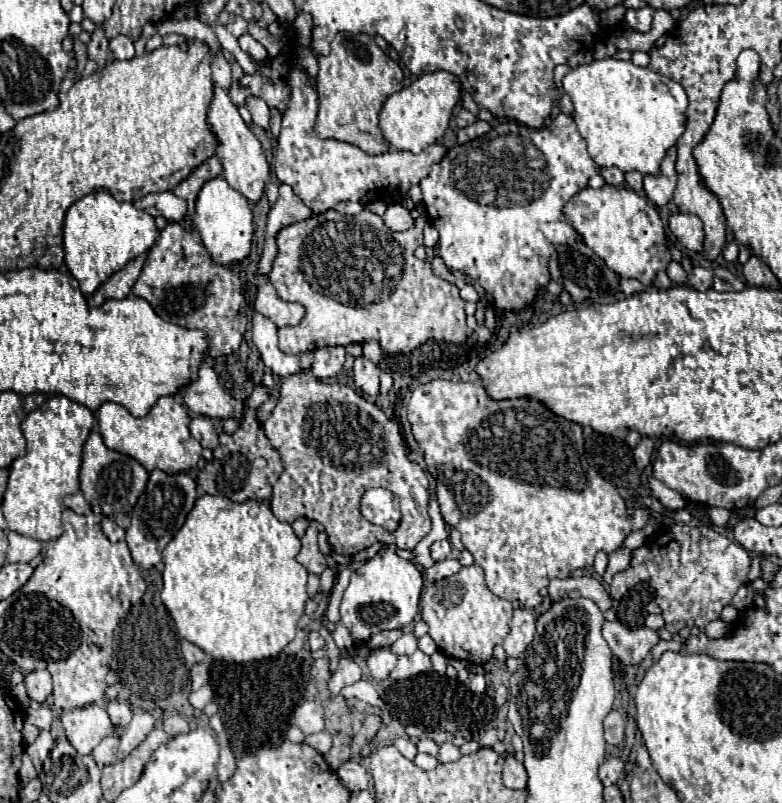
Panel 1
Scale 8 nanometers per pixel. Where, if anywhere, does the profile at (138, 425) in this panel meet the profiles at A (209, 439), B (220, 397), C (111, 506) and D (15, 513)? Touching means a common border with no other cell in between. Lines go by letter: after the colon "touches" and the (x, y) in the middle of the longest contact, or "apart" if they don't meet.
A: touches (192, 435)
B: touches (185, 406)
C: touches (121, 452)
D: touches (95, 419)

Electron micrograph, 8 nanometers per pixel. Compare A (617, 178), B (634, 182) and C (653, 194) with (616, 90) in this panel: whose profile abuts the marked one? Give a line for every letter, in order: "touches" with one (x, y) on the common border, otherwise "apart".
A: touches (615, 167)
B: touches (635, 170)
C: touches (661, 164)

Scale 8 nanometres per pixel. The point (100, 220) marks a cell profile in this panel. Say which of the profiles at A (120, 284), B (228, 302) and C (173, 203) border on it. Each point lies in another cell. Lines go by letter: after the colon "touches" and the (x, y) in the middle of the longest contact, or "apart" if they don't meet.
A: touches (114, 273)
B: touches (154, 243)
C: touches (143, 210)

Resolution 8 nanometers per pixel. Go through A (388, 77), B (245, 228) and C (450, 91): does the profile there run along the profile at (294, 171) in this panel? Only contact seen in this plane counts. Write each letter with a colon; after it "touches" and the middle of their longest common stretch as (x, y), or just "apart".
A: touches (336, 139)
B: apart
C: touches (415, 152)

